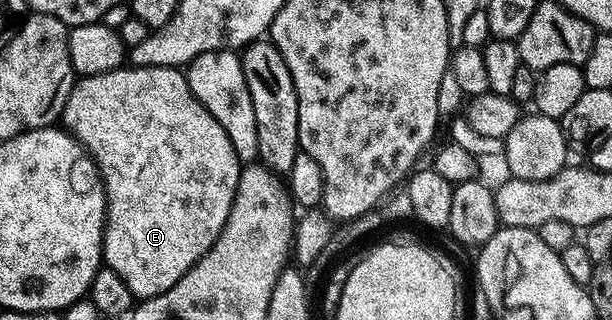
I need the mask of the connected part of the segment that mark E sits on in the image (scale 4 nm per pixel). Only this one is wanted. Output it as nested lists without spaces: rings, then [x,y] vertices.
[[[137,65],[114,69],[108,73],[98,73],[92,77],[79,77],[70,86],[66,97],[62,102],[62,124],[94,161],[96,169],[99,170],[99,180],[103,183],[103,194],[107,196],[107,215],[103,227],[103,261],[106,268],[117,271],[117,275],[125,279],[125,287],[129,287],[132,298],[146,299],[169,291],[169,287],[173,287],[173,283],[177,283],[181,275],[188,273],[209,252],[229,219],[229,211],[233,207],[239,182],[241,162],[235,153],[233,143],[229,143],[225,127],[221,127],[221,123],[217,123],[217,119],[213,119],[213,115],[209,115],[209,111],[205,111],[202,103],[195,98],[186,76],[178,68],[166,65]]]

